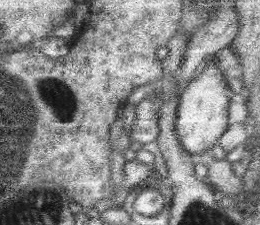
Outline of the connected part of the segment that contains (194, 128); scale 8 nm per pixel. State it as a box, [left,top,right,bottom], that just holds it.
[177,60,232,156]

